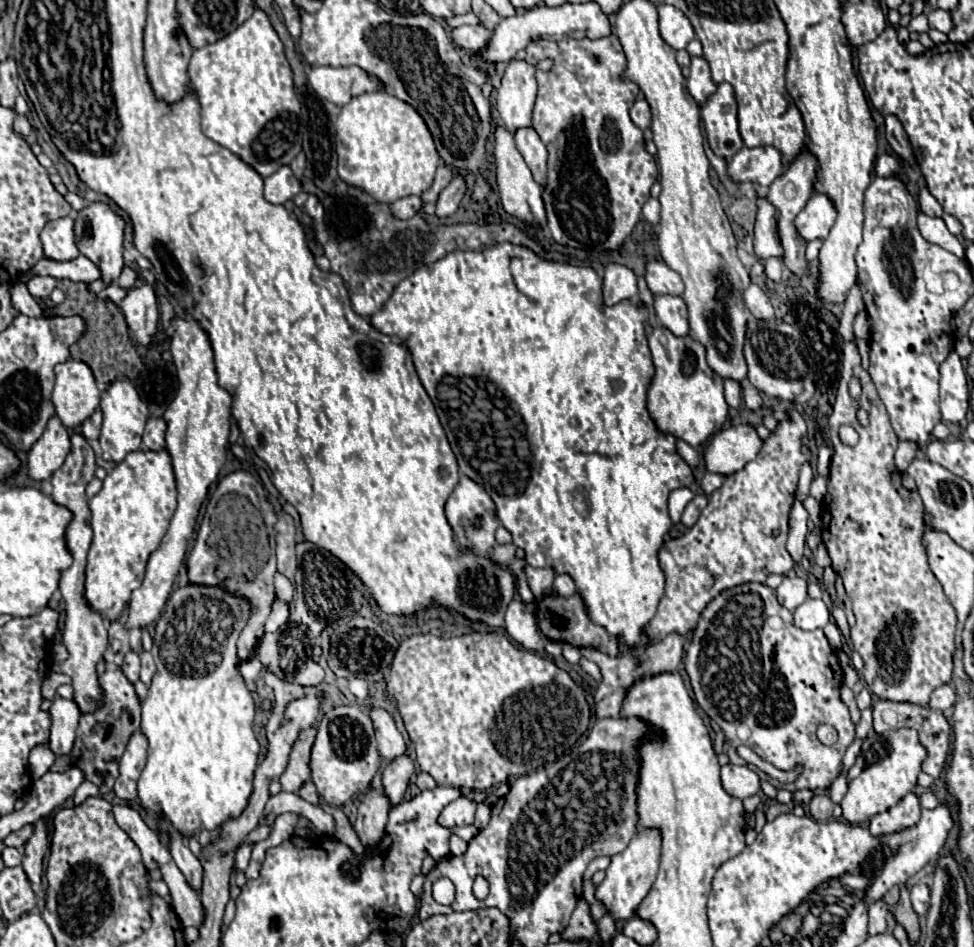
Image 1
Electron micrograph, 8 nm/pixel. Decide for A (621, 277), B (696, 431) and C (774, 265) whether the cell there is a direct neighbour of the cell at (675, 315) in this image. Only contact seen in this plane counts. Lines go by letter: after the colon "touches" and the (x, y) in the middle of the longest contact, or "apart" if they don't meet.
A: apart
B: touches (673, 332)
C: apart

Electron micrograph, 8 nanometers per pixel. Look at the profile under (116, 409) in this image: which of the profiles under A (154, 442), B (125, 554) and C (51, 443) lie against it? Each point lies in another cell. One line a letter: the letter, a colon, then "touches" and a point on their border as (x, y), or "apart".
A: touches (143, 432)
B: touches (127, 454)
C: apart

